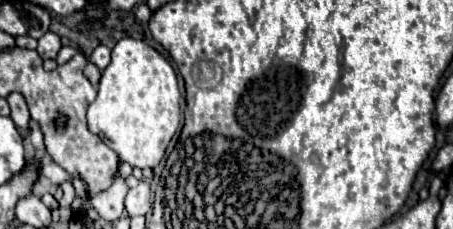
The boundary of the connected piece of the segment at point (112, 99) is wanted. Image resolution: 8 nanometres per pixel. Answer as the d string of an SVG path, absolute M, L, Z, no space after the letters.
M122 38L112 48L112 62L104 68L98 96L88 108L88 128L110 146L122 162L156 168L180 126L180 88L170 62L144 40Z

